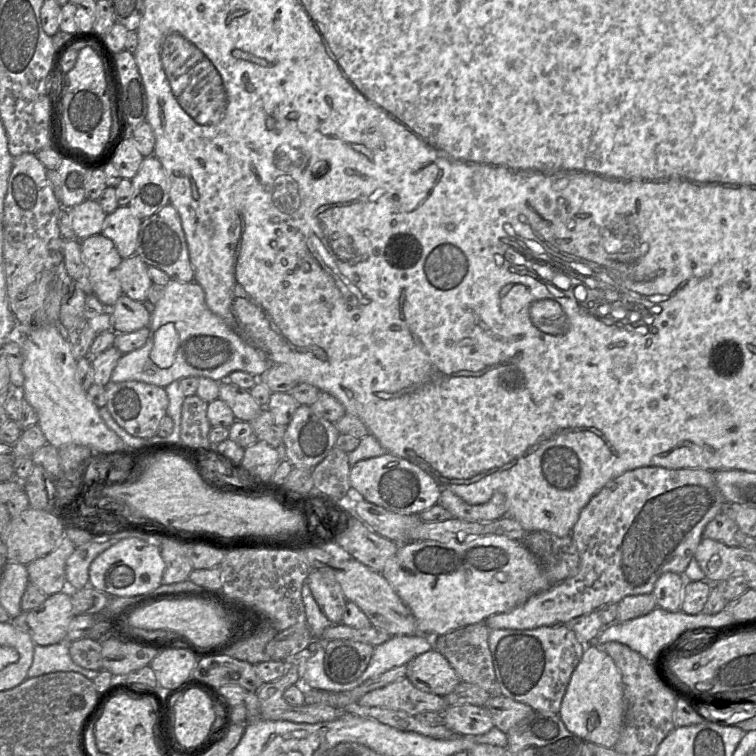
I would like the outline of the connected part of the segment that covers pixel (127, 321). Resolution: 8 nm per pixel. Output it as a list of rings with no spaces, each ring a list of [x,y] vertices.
[[[124,294],[108,310],[111,314],[112,330],[116,333],[131,333],[150,324],[151,314],[143,302],[135,301]]]

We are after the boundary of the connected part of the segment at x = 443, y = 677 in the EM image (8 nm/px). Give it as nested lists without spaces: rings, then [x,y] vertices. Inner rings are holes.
[[[435,648],[407,664],[406,678],[419,690],[445,696],[461,682],[447,659]]]

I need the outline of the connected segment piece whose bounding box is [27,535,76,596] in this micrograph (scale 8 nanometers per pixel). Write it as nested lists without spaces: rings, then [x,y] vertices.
[[[65,535],[49,554],[27,565],[28,581],[37,586],[46,596],[67,589],[66,561],[76,546]]]

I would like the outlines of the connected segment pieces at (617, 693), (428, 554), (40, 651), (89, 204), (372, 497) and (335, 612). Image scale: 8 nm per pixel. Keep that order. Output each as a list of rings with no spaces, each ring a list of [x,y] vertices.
[[[592,643],[574,669],[563,697],[559,716],[566,728],[584,742],[613,748],[619,739],[625,714],[625,689],[613,659]]]
[[[468,535],[462,542],[409,542],[400,545],[381,574],[411,610],[419,633],[426,636],[441,636],[467,625],[485,622],[489,617],[510,611],[533,595],[555,585],[549,583],[537,559],[522,542],[501,535]]]
[[[66,641],[47,646],[35,645],[33,661],[28,670],[27,678],[57,671],[77,672],[90,680],[94,680],[99,674],[99,671],[86,669],[75,664],[69,654],[69,643]]]
[[[84,200],[82,203],[69,209],[71,226],[77,239],[101,234],[107,213],[96,200]]]
[[[391,453],[358,461],[350,470],[350,485],[363,498],[401,515],[419,514],[439,502],[441,488],[419,466]]]
[[[312,569],[307,581],[316,603],[329,621],[332,624],[342,623],[347,600],[341,586],[334,580],[333,569]]]

